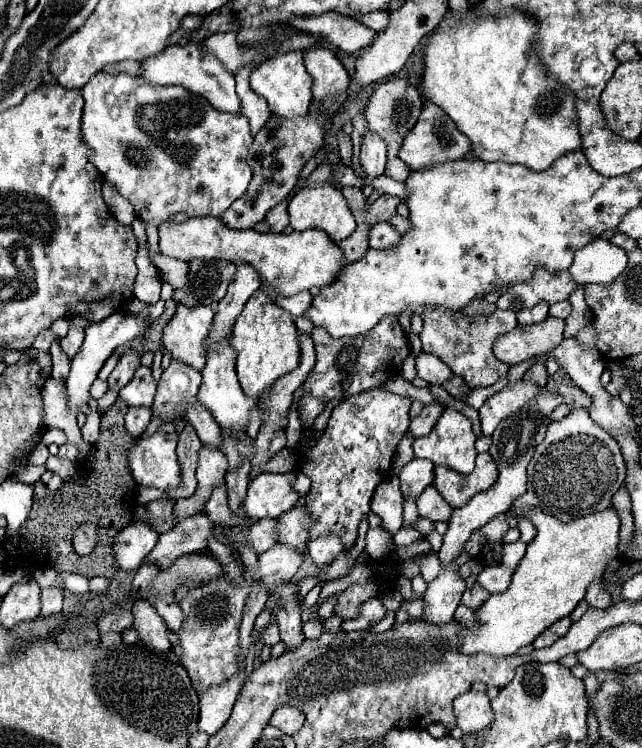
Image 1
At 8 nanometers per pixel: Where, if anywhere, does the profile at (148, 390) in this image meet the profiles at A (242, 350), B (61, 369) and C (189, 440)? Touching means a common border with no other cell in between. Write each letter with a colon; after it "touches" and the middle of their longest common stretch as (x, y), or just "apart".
A: apart
B: apart
C: apart

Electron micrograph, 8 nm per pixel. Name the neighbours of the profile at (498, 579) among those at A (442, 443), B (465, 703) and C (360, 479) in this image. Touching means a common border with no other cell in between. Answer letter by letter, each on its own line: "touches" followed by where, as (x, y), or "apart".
A: apart
B: apart
C: apart

